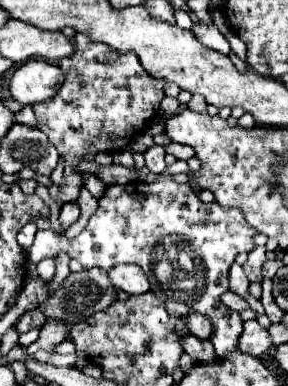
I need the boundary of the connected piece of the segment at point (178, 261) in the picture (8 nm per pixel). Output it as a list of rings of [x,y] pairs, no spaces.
[[[165,170],[165,172],[159,174],[159,178],[157,178],[155,182],[151,182],[151,184],[145,184],[145,182],[129,182],[129,184],[123,184],[123,186],[121,186],[121,184],[111,184],[111,186],[107,186],[107,188],[105,188],[105,194],[98,200],[97,212],[89,218],[87,228],[85,228],[79,236],[75,236],[75,238],[67,238],[64,234],[58,236],[51,229],[38,230],[35,234],[33,246],[27,250],[27,260],[31,260],[33,264],[37,264],[37,262],[43,260],[43,258],[51,258],[51,256],[57,256],[57,254],[65,252],[65,254],[69,254],[69,258],[79,260],[85,270],[95,268],[95,266],[97,266],[97,268],[103,268],[103,270],[111,270],[115,264],[137,264],[137,266],[141,266],[141,270],[149,276],[151,292],[155,292],[155,296],[159,296],[159,300],[165,302],[167,312],[171,312],[171,316],[187,316],[187,314],[191,314],[191,312],[197,312],[197,314],[203,314],[203,316],[207,316],[207,318],[211,320],[211,324],[213,324],[211,342],[213,342],[213,346],[215,346],[215,354],[217,354],[217,358],[225,360],[231,352],[237,350],[237,340],[239,340],[239,336],[241,336],[241,332],[243,332],[243,320],[241,319],[240,313],[229,310],[229,308],[221,302],[221,294],[225,294],[225,292],[229,290],[229,280],[227,280],[229,266],[235,262],[235,256],[237,256],[239,252],[251,252],[251,250],[253,250],[255,244],[251,242],[251,238],[253,238],[255,234],[257,234],[255,228],[251,228],[251,226],[245,222],[243,214],[241,214],[237,208],[223,208],[223,206],[219,206],[217,202],[211,202],[211,204],[201,202],[199,196],[191,190],[189,184],[179,184],[179,182],[175,182],[173,176],[171,176],[171,172]]]

